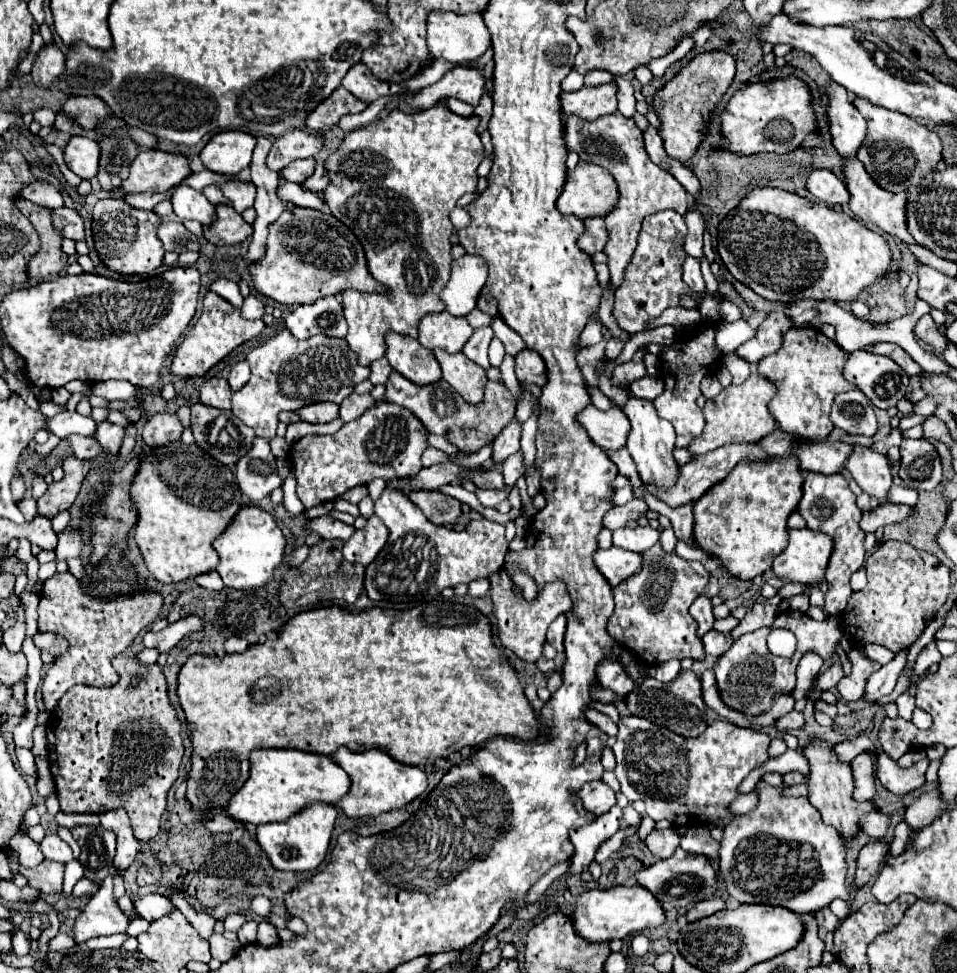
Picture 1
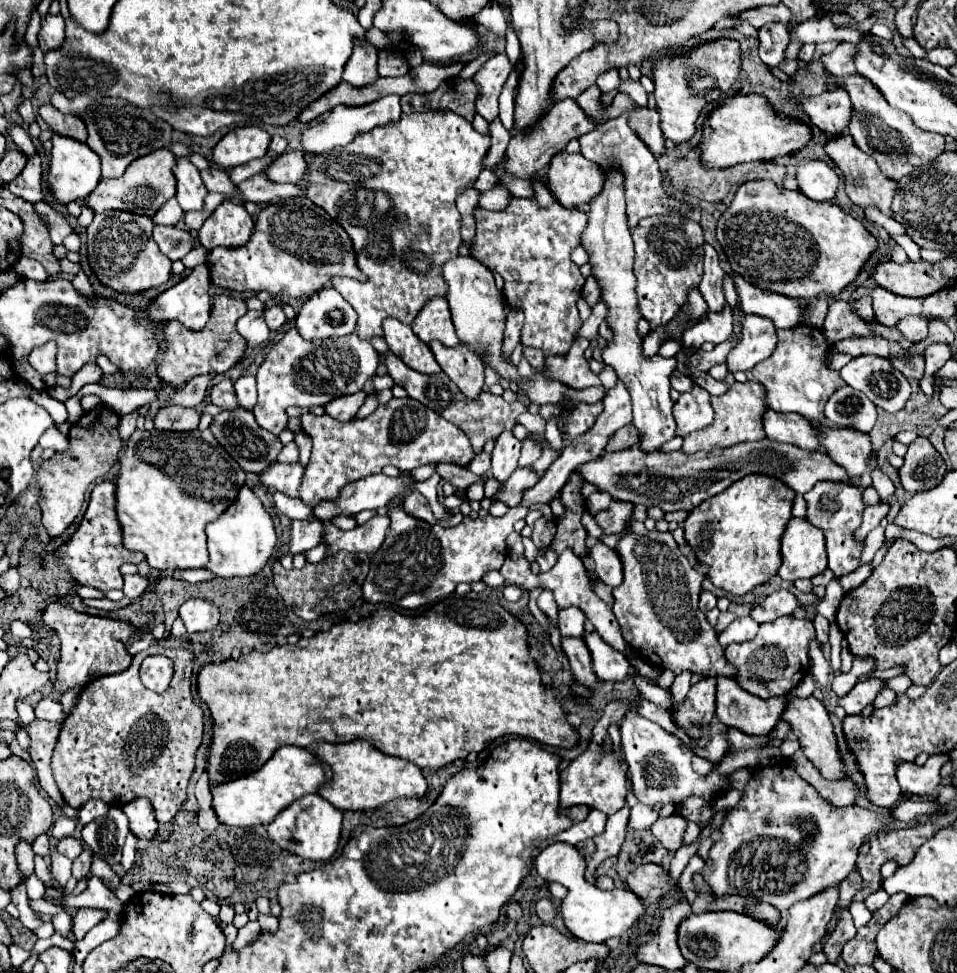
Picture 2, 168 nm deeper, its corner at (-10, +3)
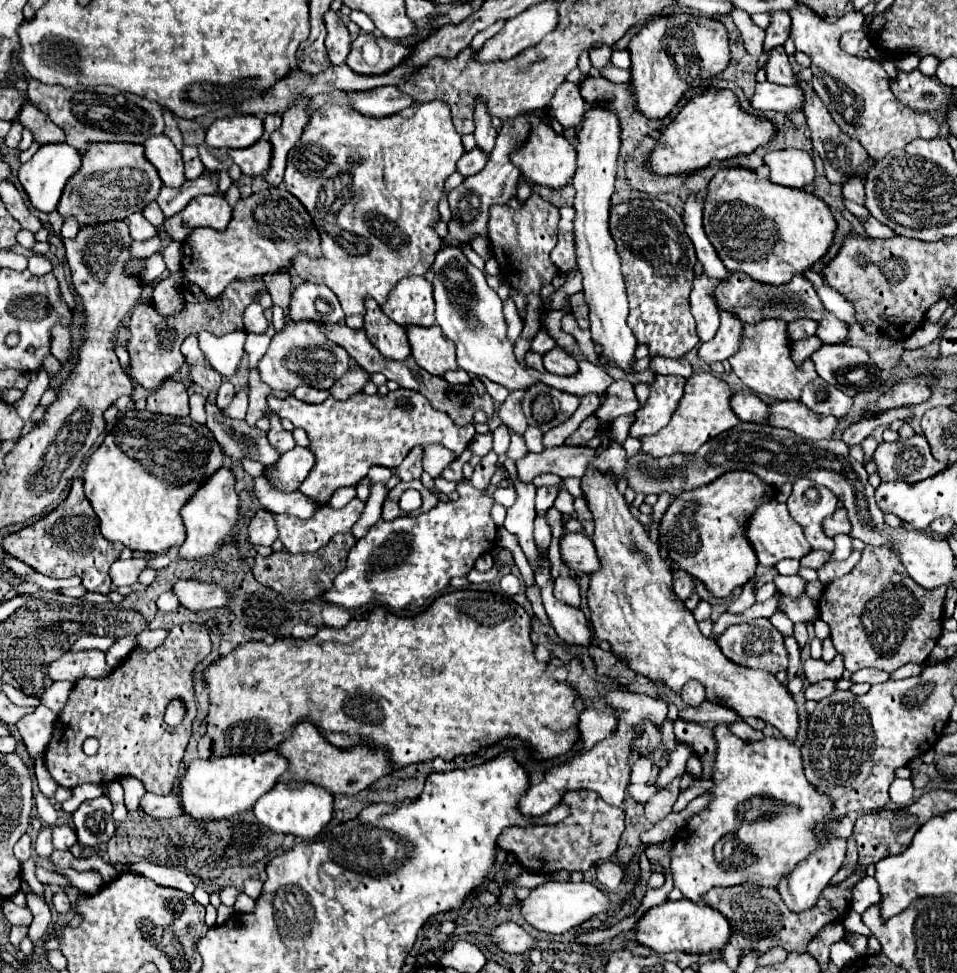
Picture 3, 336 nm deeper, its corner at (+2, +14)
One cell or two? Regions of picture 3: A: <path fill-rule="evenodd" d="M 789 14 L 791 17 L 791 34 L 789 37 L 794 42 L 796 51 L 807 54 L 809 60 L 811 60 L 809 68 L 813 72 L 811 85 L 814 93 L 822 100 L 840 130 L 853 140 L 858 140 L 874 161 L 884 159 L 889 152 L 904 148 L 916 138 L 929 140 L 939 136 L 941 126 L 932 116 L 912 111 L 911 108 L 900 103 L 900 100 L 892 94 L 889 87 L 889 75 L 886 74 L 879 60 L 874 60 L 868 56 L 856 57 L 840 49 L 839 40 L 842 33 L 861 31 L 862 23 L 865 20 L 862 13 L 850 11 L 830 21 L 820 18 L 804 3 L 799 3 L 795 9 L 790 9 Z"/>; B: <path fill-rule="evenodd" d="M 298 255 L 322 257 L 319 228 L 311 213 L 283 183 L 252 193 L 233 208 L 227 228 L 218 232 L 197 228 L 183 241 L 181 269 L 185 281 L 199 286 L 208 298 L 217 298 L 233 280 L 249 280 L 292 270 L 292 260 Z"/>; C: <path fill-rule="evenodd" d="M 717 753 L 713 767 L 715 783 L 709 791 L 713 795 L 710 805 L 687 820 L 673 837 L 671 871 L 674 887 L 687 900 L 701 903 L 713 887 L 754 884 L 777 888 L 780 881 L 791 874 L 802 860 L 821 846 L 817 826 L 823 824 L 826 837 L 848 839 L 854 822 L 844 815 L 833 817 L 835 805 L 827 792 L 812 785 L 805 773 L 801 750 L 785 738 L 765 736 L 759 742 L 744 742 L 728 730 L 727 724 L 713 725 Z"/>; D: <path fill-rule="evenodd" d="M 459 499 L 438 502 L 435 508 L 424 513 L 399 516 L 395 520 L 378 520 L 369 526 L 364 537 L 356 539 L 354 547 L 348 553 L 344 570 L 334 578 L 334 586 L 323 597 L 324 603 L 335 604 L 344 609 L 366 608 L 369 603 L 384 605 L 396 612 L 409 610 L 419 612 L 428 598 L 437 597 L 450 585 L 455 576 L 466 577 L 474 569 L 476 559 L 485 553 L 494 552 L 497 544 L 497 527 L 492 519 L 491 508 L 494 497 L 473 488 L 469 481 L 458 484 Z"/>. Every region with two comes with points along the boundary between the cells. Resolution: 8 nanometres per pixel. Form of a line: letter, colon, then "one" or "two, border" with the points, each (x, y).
A: one
B: one
C: one
D: one

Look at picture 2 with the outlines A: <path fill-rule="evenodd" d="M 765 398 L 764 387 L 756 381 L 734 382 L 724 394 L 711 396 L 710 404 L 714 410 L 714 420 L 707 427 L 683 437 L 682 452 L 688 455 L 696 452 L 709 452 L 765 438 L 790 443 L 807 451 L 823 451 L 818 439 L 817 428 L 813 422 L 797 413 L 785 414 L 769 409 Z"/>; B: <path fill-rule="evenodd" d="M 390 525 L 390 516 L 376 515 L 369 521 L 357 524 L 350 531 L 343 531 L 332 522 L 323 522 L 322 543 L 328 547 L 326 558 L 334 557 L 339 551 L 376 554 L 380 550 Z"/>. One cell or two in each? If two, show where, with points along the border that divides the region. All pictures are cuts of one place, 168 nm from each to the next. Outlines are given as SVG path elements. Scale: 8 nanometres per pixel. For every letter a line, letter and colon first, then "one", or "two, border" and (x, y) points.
A: two, border (766, 407), (761, 415), (763, 432), (766, 437)
B: one

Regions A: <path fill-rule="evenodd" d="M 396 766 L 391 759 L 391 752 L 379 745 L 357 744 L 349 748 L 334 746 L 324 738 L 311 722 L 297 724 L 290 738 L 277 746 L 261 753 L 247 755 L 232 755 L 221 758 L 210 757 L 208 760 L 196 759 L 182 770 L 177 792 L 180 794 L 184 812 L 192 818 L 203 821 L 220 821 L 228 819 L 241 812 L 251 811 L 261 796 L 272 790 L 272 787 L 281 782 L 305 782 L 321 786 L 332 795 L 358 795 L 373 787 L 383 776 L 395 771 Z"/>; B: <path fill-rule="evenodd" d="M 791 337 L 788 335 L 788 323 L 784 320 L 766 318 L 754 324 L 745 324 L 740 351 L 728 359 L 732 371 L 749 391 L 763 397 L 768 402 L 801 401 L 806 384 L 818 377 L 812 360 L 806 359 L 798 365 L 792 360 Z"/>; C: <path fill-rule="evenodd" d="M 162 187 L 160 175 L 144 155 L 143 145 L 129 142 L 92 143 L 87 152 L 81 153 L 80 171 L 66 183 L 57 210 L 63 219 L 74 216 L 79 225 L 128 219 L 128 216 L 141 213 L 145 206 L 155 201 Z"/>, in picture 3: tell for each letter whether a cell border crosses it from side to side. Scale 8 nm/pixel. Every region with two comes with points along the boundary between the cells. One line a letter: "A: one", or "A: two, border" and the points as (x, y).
A: two, border (277, 748), (287, 759), (288, 763), (287, 769), (278, 778), (279, 780)
B: one
C: one

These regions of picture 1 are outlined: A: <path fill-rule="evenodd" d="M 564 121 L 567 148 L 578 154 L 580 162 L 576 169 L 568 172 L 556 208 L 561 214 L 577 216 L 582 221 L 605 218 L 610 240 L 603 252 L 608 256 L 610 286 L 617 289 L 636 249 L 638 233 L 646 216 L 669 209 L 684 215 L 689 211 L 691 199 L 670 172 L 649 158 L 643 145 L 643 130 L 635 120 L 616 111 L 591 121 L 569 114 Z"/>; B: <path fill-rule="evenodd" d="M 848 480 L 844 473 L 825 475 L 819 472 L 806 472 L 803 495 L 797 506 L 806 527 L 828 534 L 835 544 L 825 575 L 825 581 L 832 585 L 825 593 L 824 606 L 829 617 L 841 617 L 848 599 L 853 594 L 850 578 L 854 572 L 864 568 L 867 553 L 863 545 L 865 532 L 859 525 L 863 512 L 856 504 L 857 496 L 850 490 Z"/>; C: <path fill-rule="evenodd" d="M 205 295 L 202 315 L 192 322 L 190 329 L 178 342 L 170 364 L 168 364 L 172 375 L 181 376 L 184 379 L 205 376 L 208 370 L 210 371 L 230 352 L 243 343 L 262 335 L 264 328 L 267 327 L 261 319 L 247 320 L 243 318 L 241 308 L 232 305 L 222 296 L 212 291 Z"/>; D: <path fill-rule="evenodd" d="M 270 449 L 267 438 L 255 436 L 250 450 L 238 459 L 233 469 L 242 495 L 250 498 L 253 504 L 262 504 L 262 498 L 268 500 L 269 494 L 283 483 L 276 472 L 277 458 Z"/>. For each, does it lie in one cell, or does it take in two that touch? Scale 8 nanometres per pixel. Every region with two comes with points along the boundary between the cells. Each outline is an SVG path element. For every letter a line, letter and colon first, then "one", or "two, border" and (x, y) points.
A: two, border (580, 161), (601, 165), (609, 172), (616, 183), (618, 190), (617, 201), (605, 217)
B: one
C: one
D: one

